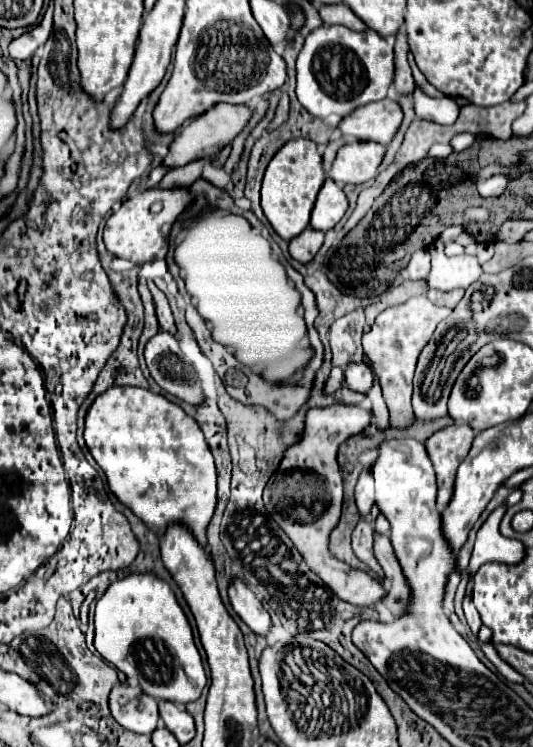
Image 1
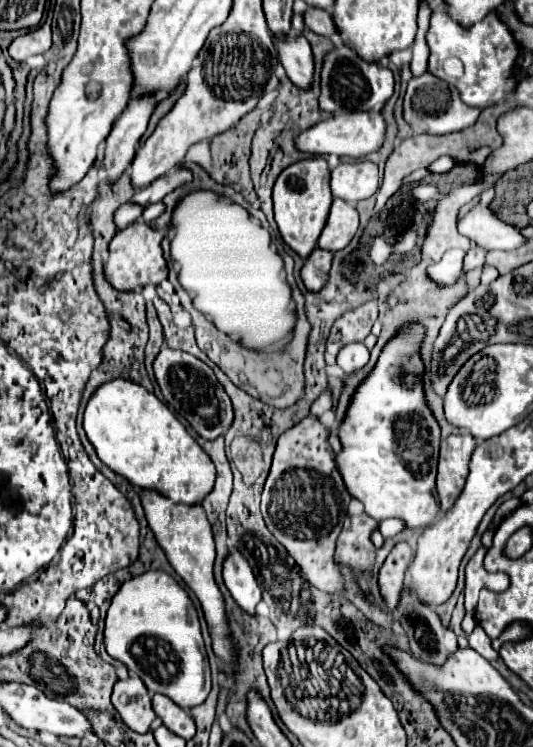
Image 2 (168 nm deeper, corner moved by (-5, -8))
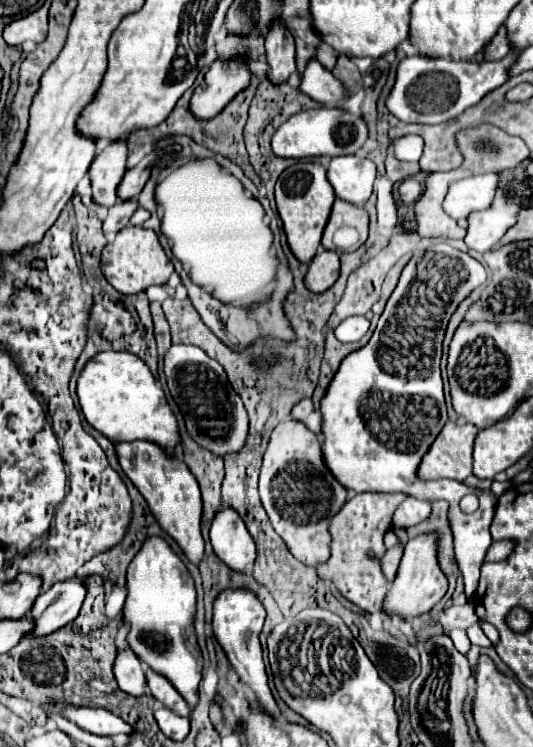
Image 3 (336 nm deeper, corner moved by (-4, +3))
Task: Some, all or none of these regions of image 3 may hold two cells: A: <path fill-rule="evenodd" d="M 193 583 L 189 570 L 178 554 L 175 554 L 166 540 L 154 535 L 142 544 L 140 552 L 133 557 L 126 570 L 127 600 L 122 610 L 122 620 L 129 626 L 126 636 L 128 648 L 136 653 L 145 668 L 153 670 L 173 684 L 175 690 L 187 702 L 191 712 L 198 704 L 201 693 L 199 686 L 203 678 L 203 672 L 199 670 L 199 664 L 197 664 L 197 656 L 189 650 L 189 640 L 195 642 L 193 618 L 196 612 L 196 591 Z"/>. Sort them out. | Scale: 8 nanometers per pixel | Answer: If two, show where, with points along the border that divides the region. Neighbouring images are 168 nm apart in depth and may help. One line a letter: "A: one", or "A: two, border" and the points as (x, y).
A: one

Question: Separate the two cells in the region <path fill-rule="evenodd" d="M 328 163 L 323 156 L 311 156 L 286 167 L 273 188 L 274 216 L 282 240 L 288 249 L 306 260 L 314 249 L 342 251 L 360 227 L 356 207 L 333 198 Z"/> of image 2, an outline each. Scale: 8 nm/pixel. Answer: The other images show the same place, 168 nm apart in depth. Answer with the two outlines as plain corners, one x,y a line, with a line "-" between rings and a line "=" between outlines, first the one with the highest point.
311,156
286,167
273,188
274,216
282,240
288,249
306,260
317,248
320,235
333,203
328,163
323,156
=
333,198
326,225
319,237
317,248
342,251
352,241
360,227
358,210
342,199

